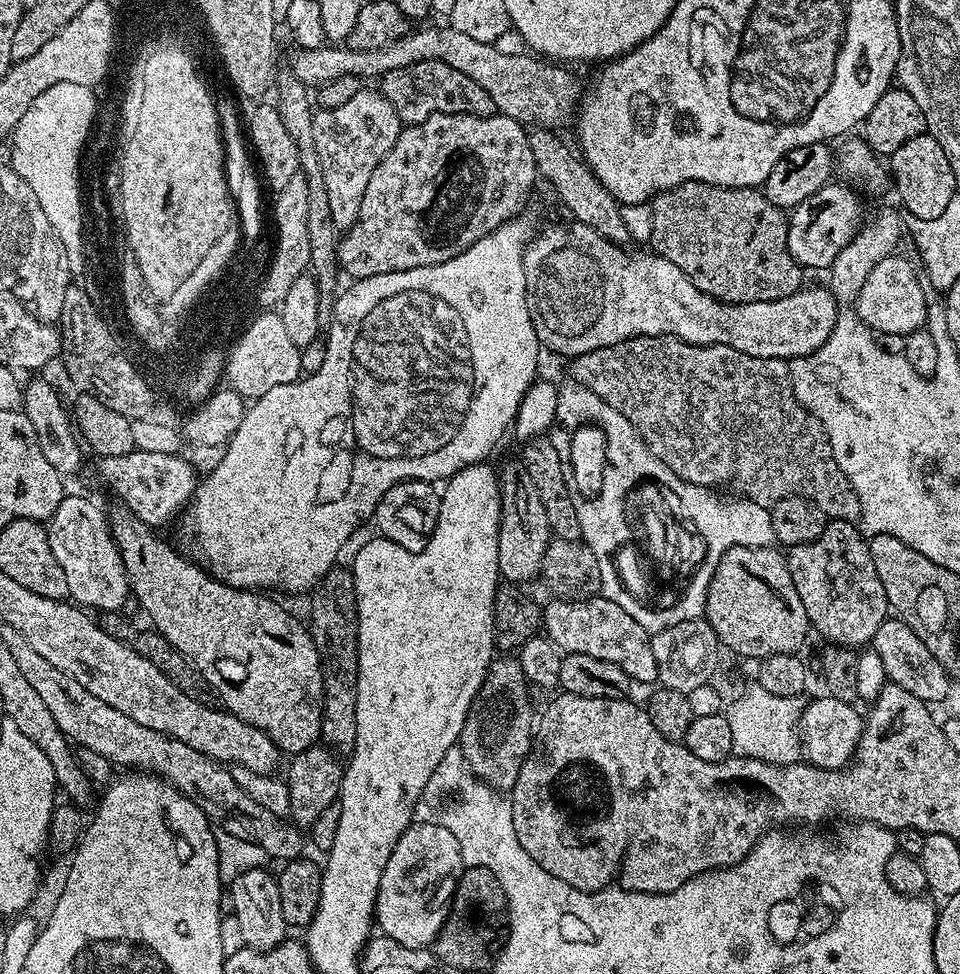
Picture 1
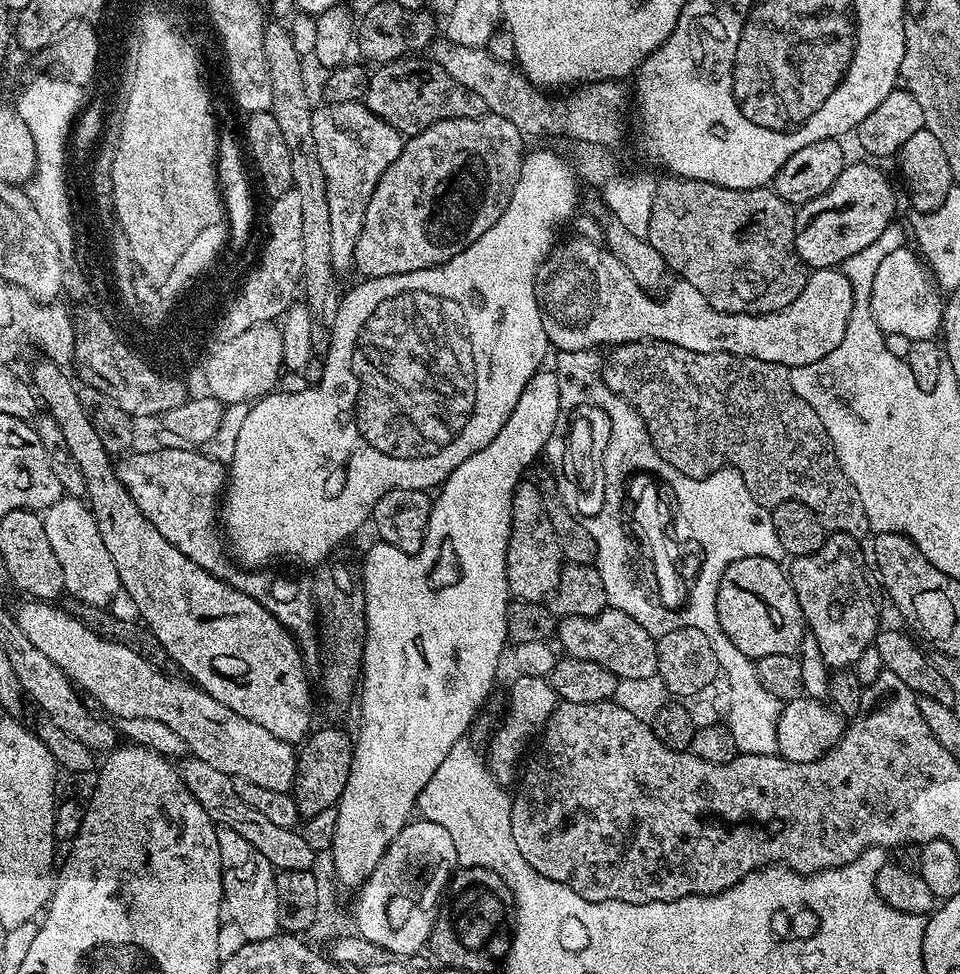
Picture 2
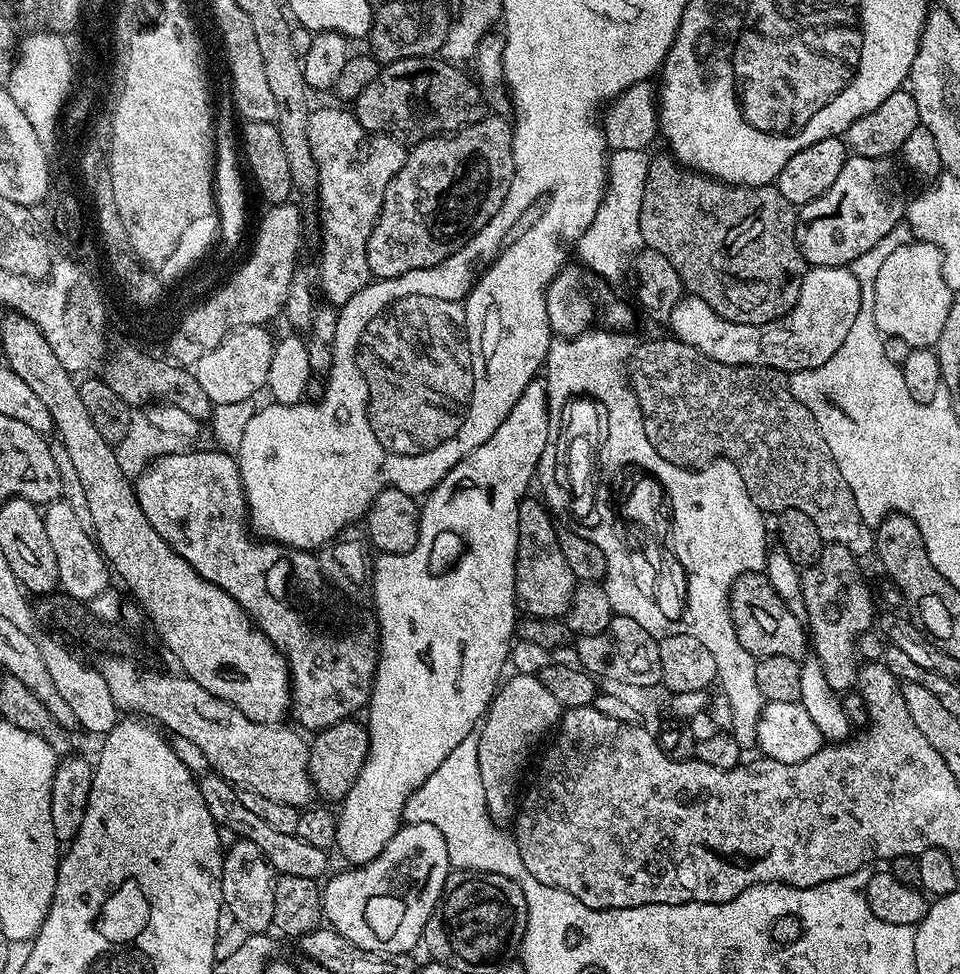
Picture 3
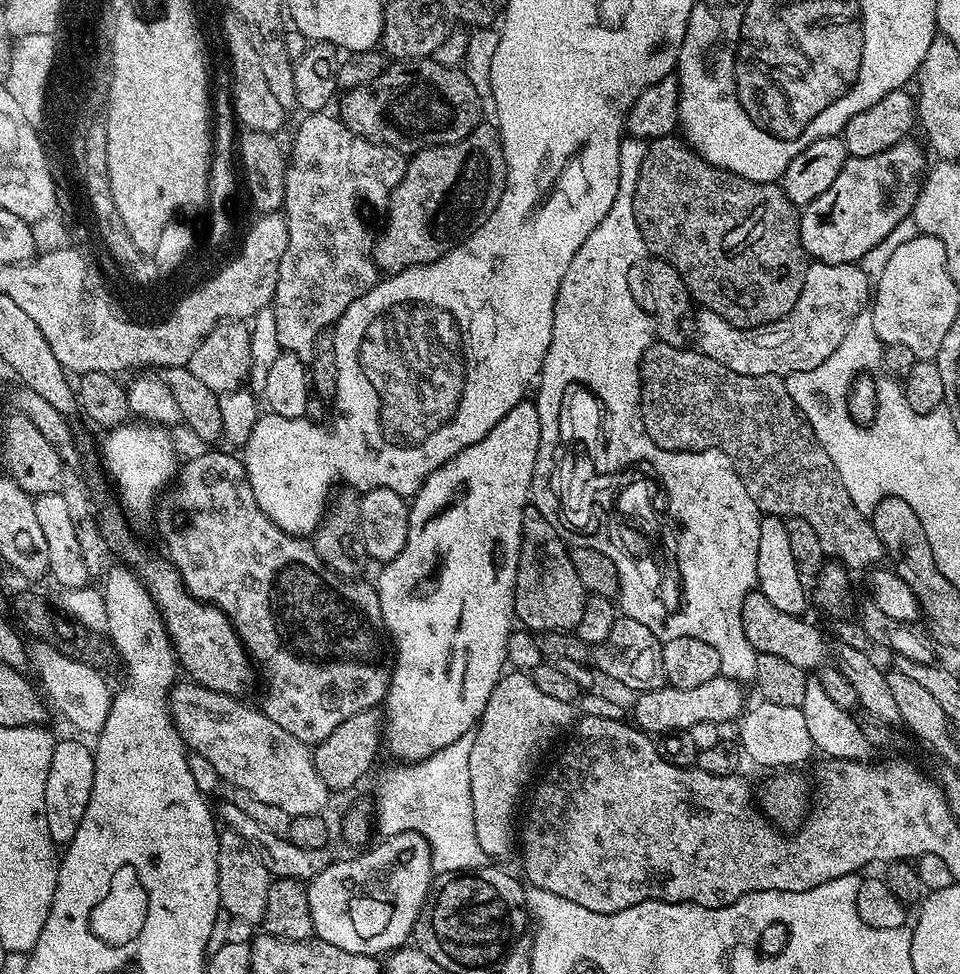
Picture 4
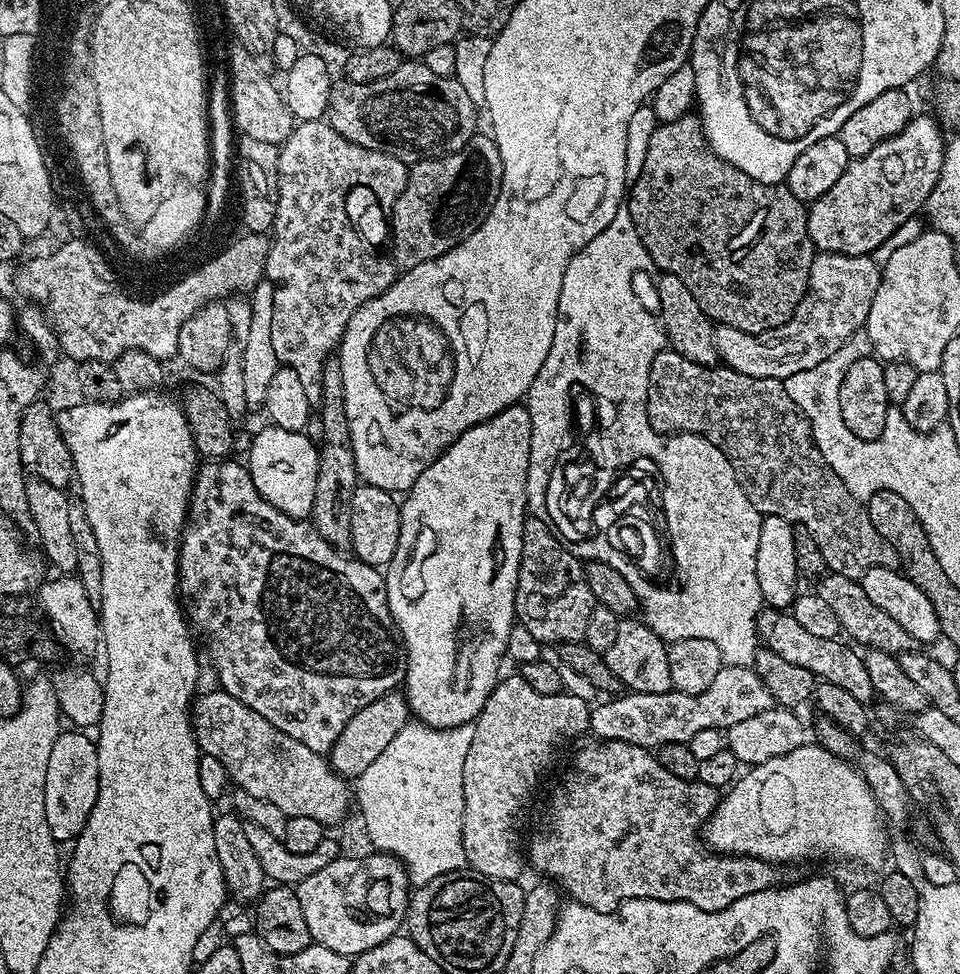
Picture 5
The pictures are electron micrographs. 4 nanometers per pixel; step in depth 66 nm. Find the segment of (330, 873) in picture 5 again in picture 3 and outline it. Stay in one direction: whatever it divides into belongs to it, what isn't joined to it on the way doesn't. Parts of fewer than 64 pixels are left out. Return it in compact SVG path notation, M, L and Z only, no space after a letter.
M430 822L405 823L397 827L394 838L386 842L386 846L370 863L348 866L345 869L345 872L340 872L337 876L329 875L322 884L320 907L327 927L348 939L355 947L385 953L393 958L399 957L399 952L408 952L415 944L419 945L426 922L444 892L450 871L446 842L434 825Z

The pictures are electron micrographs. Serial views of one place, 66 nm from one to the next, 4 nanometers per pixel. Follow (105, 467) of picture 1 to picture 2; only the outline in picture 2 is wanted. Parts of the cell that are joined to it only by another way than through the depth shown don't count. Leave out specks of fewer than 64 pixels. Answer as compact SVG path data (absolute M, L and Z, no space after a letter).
M192 446L153 448L153 452L133 451L131 455L124 458L129 460L119 461L116 464L118 478L122 486L126 486L130 498L134 498L138 510L142 510L142 514L152 523L154 530L158 530L158 534L162 534L166 542L178 546L178 550L182 550L182 554L186 554L190 562L202 566L202 570L214 574L219 580L225 580L239 592L245 592L247 596L259 602L267 612L274 614L274 618L278 618L278 622L282 622L282 626L286 626L295 636L305 661L315 661L318 656L318 617L311 583L307 579L295 580L292 576L275 576L274 573L268 572L272 570L249 570L237 563L226 551L226 544L222 539L222 528L218 523L218 505L221 503L226 487L225 465L219 464L213 458L208 458L201 450Z

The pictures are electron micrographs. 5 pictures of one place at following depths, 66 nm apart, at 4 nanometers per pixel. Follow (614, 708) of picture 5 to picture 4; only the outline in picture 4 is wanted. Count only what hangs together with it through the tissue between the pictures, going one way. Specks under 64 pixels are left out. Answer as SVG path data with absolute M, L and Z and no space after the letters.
M722 675L710 678L710 682L702 682L702 686L665 686L653 692L641 692L637 695L634 705L634 724L641 732L649 734L683 732L702 722L727 725L730 720L735 721L745 711L744 692L745 689L737 680L728 680Z

